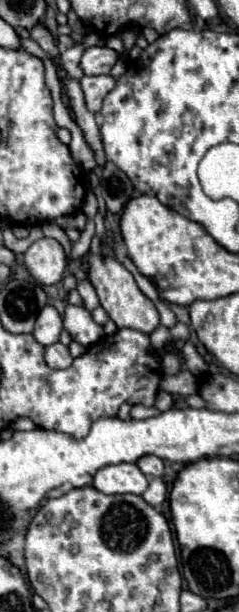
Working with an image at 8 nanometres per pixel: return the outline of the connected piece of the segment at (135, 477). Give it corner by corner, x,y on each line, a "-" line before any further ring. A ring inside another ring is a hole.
119,463
107,465
95,473
93,487
107,495
123,495
135,493
141,495
147,489
147,477
137,469
135,463

